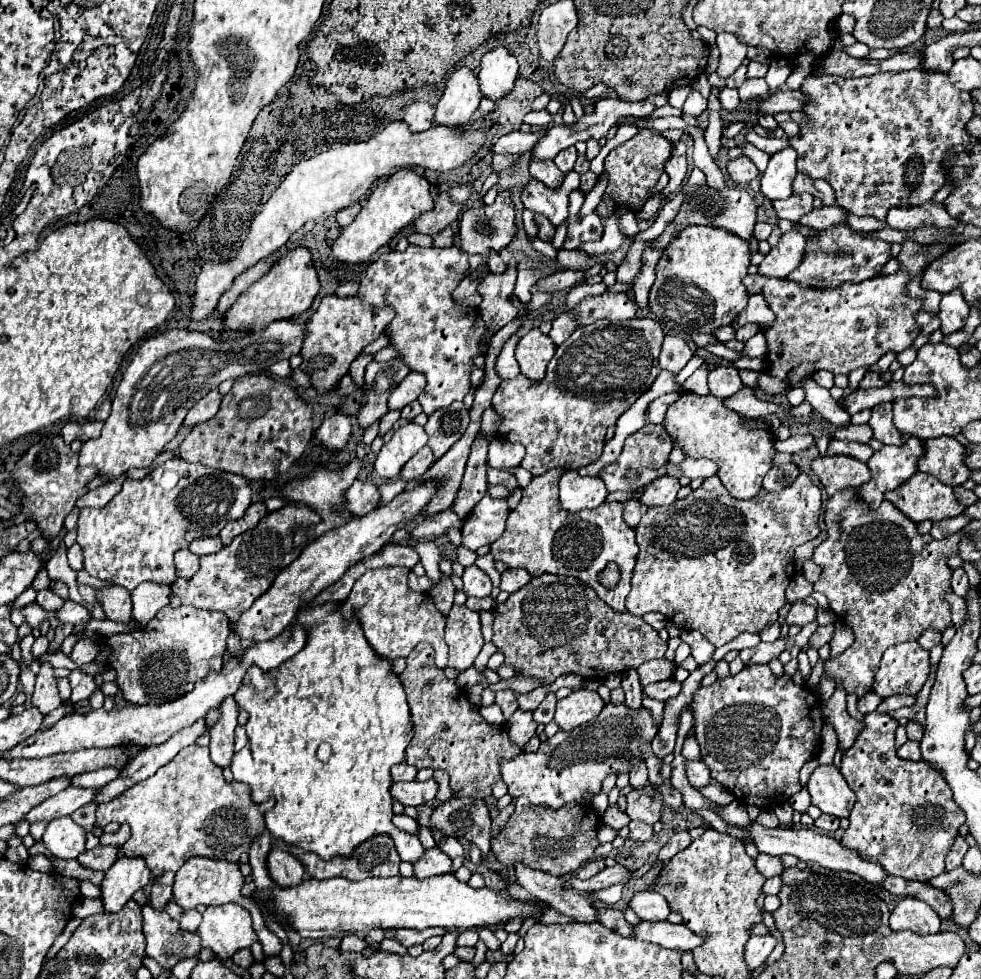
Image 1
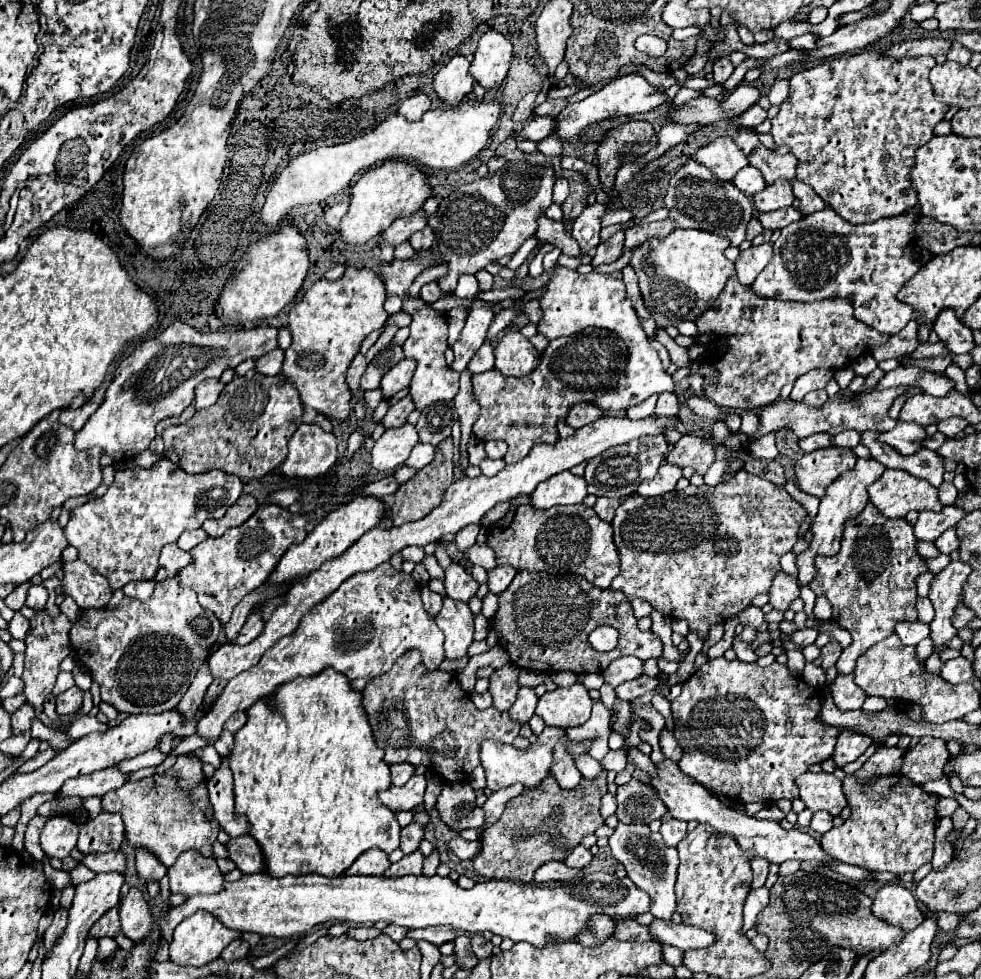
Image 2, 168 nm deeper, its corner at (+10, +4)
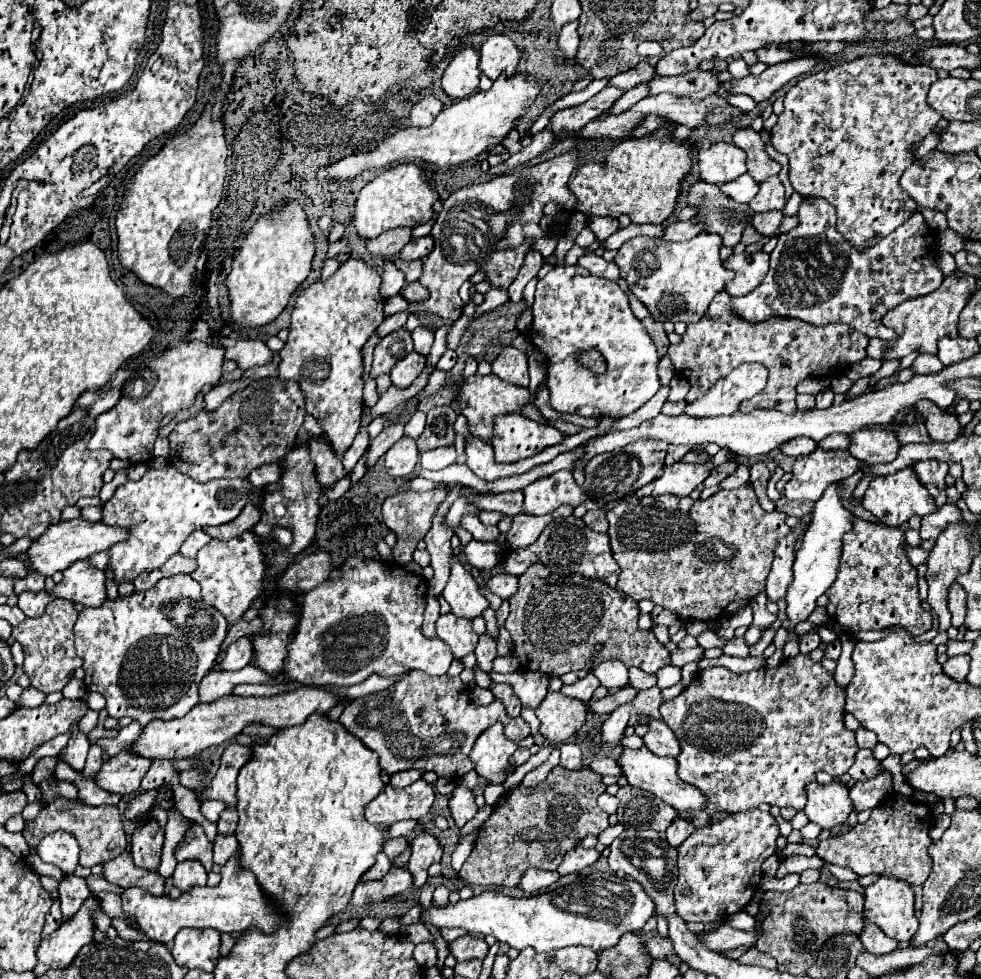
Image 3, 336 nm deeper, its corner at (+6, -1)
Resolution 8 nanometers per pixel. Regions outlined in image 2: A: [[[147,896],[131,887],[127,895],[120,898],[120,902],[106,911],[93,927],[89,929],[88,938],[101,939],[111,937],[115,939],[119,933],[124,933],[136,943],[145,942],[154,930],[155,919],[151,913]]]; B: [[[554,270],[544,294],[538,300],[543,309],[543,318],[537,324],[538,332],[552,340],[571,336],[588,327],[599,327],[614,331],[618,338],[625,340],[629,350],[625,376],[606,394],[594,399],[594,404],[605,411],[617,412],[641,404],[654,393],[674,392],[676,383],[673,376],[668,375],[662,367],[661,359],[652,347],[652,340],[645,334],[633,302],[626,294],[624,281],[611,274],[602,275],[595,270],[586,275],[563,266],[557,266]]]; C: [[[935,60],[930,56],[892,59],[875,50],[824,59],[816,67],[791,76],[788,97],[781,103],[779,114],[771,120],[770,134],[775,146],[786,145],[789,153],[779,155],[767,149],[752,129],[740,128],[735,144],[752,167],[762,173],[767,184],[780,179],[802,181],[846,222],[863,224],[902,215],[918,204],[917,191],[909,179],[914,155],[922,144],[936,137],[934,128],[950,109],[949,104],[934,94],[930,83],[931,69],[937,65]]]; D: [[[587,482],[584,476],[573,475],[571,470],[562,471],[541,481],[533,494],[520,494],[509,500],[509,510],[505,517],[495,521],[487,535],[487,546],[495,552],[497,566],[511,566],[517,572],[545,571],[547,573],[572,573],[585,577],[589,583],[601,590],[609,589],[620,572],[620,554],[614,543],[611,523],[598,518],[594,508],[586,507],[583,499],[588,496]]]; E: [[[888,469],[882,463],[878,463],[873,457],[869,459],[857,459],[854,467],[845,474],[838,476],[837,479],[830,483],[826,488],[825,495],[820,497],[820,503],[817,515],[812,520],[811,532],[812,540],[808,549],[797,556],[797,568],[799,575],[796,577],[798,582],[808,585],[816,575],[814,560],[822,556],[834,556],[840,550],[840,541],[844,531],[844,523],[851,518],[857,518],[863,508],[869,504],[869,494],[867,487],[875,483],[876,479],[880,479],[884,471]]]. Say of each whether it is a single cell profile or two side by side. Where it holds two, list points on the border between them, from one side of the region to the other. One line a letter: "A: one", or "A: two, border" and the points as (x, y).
A: two, border (119, 904), (118, 916), (120, 928), (123, 932)
B: one
C: two, border (789, 152), (797, 160), (796, 179)
D: two, border (530, 494), (529, 501), (538, 508), (548, 508), (553, 505), (563, 504), (582, 504)
E: one

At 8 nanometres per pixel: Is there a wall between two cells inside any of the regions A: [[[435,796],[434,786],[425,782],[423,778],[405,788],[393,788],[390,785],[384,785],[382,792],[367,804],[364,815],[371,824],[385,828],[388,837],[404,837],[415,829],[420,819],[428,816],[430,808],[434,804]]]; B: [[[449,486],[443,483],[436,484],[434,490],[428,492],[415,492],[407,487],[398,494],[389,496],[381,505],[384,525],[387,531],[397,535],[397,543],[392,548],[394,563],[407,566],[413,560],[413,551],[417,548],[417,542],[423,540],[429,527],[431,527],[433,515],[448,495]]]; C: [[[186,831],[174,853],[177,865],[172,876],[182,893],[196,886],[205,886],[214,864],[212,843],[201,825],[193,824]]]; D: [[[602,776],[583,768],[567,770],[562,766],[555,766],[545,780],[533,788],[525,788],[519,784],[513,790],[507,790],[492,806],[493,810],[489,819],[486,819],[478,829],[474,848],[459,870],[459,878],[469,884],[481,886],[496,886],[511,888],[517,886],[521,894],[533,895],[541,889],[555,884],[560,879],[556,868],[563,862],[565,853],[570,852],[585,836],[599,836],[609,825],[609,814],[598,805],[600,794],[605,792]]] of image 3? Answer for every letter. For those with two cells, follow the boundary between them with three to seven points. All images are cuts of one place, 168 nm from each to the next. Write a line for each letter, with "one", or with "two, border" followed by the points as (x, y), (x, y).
A: two, border (418, 821), (414, 819), (401, 819), (389, 824), (385, 828)
B: one
C: two, border (177, 863), (185, 859), (196, 859), (208, 872)
D: two, border (555, 871), (529, 867), (520, 876), (518, 884)

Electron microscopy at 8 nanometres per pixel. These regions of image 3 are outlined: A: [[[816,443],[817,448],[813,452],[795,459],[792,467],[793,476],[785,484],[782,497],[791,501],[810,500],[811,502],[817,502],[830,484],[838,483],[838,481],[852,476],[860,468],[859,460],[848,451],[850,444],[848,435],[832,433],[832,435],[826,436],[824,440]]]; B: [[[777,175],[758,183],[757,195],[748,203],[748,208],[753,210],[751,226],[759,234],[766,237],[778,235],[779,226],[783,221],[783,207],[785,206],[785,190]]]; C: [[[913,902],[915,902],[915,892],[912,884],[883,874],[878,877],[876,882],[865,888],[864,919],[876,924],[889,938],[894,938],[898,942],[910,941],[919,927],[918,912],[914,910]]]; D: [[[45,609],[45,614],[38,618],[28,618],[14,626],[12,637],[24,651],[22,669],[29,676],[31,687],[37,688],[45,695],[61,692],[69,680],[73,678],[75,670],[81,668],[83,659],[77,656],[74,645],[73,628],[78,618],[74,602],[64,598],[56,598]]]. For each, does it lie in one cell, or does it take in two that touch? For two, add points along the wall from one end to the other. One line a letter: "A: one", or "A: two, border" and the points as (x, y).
A: two, border (817, 448), (820, 447), (825, 450), (841, 448), (847, 450)
B: two, border (782, 211), (767, 210), (754, 213)
C: one
D: one

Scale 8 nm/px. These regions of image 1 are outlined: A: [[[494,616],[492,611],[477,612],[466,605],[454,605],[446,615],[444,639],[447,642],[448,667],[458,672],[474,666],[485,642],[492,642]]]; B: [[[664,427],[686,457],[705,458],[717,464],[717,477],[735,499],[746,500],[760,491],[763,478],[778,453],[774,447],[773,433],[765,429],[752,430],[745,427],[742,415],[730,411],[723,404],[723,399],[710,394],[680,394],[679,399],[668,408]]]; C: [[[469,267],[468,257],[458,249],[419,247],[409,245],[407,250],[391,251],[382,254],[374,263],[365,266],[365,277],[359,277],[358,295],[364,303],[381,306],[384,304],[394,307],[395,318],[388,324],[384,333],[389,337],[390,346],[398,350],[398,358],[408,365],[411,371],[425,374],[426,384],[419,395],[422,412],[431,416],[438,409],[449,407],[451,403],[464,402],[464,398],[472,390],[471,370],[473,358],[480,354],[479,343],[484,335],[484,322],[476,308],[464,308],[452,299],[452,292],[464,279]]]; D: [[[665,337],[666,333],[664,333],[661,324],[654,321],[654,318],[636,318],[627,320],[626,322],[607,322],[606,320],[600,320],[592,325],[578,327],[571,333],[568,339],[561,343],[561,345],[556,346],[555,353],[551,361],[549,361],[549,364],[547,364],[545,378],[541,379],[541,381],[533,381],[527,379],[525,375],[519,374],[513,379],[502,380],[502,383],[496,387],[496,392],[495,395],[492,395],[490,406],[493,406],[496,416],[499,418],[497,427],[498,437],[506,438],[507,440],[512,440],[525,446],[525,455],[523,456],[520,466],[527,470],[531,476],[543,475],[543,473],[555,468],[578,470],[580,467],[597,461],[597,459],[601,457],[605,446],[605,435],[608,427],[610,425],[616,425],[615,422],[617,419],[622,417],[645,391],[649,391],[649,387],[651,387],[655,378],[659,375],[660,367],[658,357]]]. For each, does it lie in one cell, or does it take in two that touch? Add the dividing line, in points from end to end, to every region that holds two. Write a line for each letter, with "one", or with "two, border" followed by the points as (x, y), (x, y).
A: two, border (480, 612), (479, 623), (481, 625), (482, 637), (485, 641)
B: one
C: one
D: one

